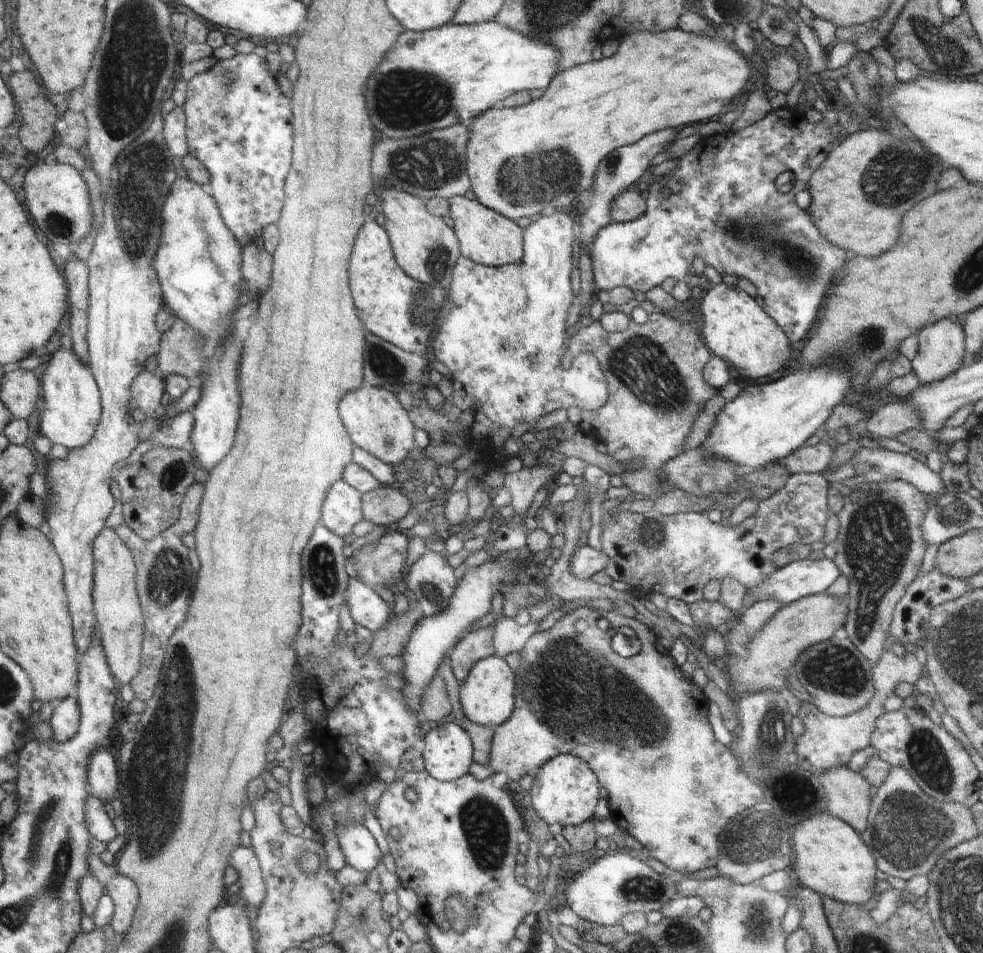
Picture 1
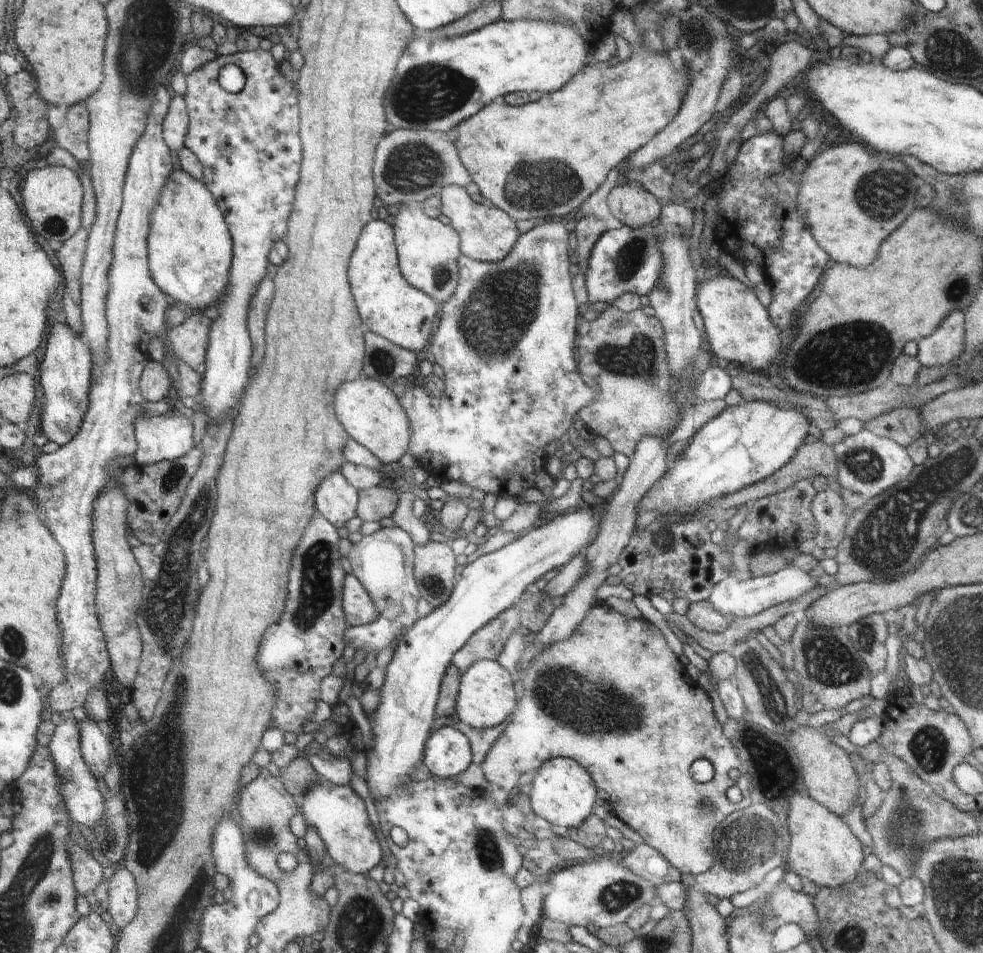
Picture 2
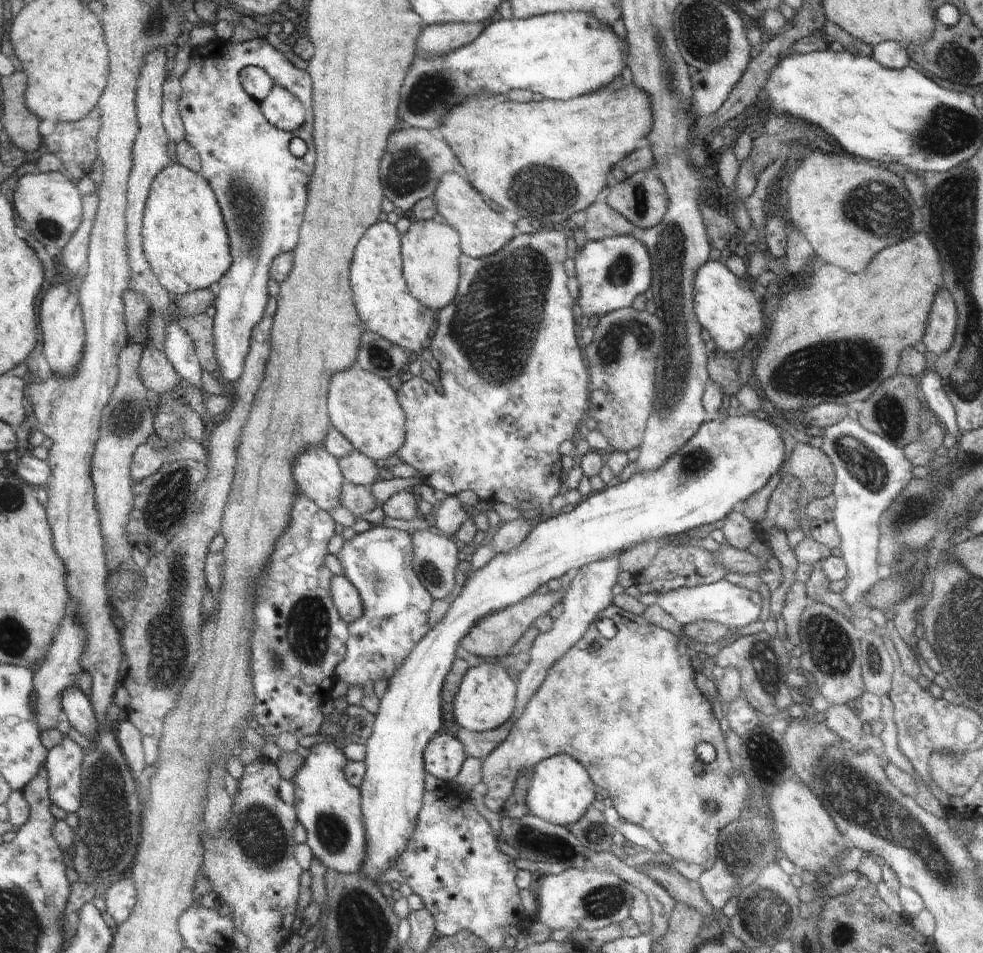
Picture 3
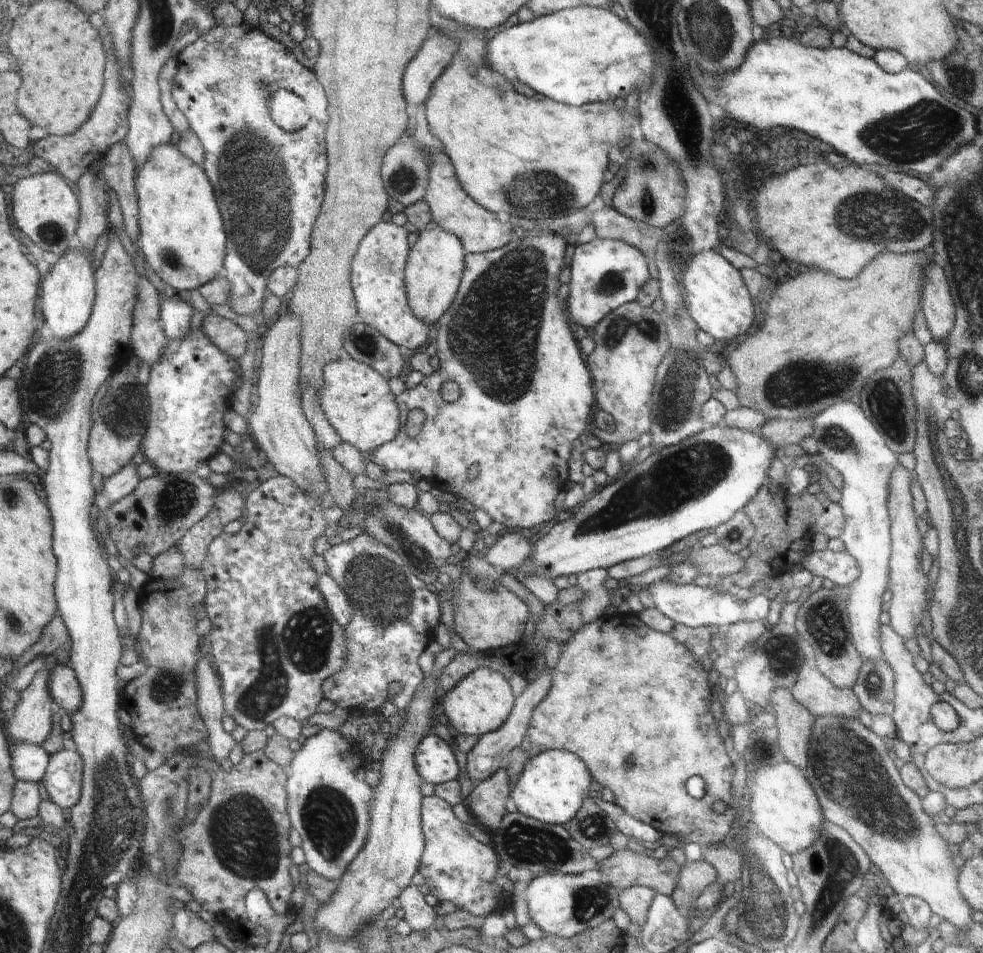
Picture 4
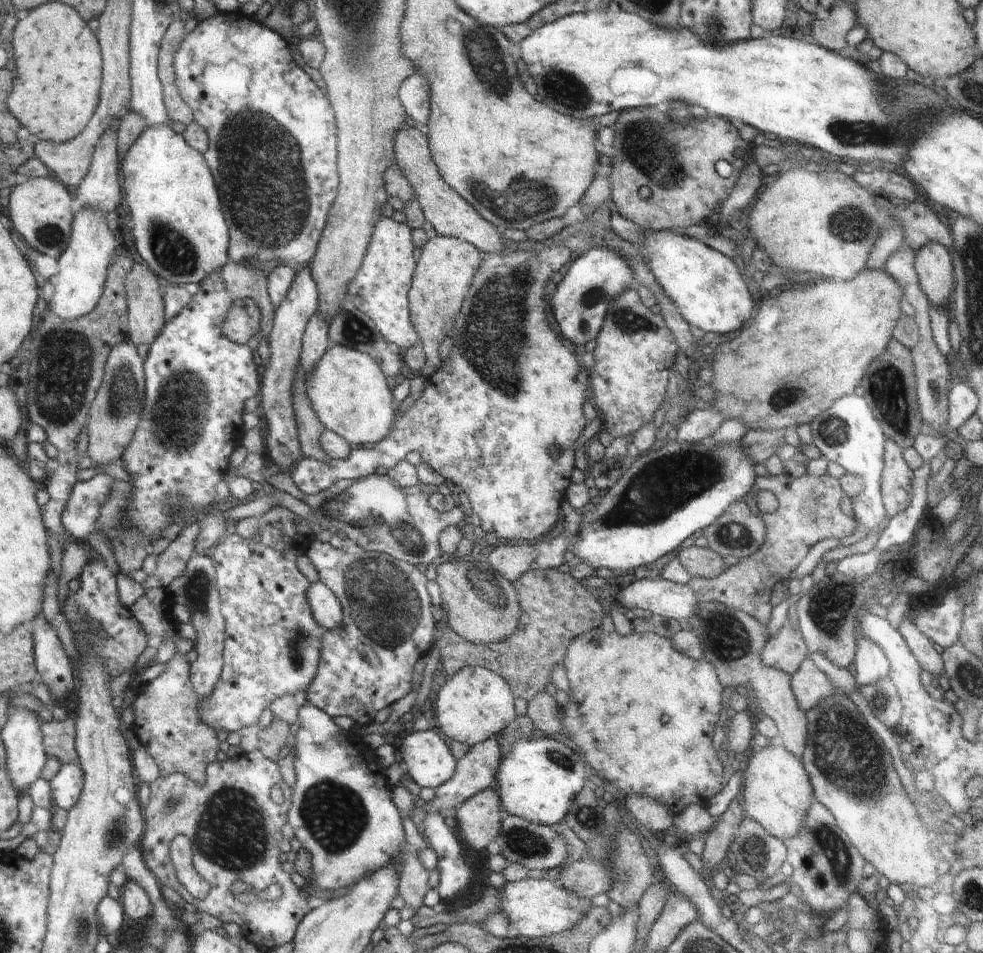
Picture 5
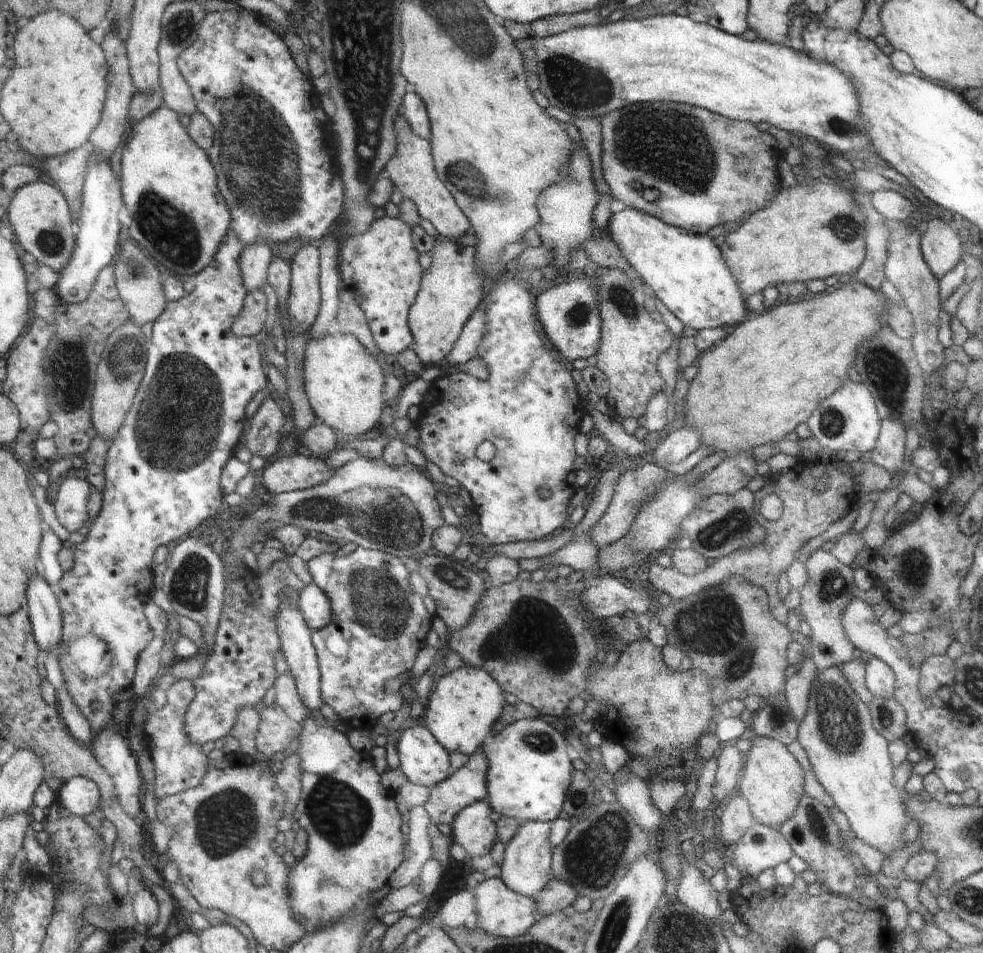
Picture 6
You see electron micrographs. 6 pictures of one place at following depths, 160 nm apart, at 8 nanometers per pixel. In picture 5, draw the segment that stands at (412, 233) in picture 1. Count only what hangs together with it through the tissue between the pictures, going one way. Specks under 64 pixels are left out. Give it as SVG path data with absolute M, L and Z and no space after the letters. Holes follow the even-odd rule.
M437 235L430 239L421 248L421 256L418 258L418 266L415 266L412 284L408 291L409 296L409 315L412 326L416 329L418 335L421 335L422 342L420 345L425 352L425 365L421 368L421 376L427 380L441 368L442 361L438 356L438 346L440 343L453 332L454 323L458 314L461 313L462 305L465 304L466 293L469 293L470 285L473 284L473 278L477 276L478 269L487 256L491 254L483 253L473 244L464 242L454 237L443 237Z

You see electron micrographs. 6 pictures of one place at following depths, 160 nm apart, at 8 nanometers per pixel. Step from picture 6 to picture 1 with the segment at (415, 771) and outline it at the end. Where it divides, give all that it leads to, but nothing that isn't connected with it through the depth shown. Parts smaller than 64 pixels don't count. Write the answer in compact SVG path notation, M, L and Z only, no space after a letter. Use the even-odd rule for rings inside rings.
M446 723L436 726L429 733L422 737L425 741L423 752L424 768L435 779L442 781L453 781L464 777L468 772L468 766L472 764L472 743L470 735L466 734L460 725L456 723Z

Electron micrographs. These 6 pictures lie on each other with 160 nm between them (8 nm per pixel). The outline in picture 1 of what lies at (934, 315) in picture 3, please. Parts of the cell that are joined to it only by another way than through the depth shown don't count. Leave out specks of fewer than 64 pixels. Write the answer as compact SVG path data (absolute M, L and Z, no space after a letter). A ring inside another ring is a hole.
M948 318L933 325L922 327L918 336L918 352L911 361L913 373L920 379L922 385L941 381L950 376L962 366L965 354L965 329L963 321L958 318Z

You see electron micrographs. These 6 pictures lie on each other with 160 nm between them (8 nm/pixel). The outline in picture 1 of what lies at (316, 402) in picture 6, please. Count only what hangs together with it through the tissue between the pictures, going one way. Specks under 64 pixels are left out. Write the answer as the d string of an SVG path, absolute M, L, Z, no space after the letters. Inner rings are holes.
M372 385L354 390L354 394L350 394L350 398L346 398L342 404L342 418L346 418L346 426L350 426L350 438L354 446L362 447L362 450L367 450L390 466L402 463L414 446L413 419L408 418L398 398L388 389Z

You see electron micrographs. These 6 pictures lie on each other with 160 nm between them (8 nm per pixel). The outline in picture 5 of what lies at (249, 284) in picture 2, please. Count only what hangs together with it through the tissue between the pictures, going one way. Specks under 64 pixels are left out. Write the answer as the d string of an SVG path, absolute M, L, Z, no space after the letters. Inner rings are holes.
M241 10L232 11L231 13L220 13L217 12L213 16L202 19L196 25L194 30L186 34L185 39L182 41L180 48L175 52L173 58L173 65L175 70L175 83L182 97L182 100L192 109L193 117L199 125L204 127L204 130L208 133L209 136L209 147L205 152L204 157L209 169L211 170L212 176L214 176L214 182L216 182L216 190L218 190L218 196L220 196L220 206L222 207L222 212L230 228L230 240L229 240L229 249L228 255L233 258L232 261L248 261L254 268L260 267L264 262L270 262L270 260L280 260L280 262L286 262L286 264L294 264L306 267L312 261L313 256L315 255L322 231L326 226L326 218L328 218L331 206L336 198L336 188L338 188L338 168L336 168L336 120L334 120L334 112L332 112L332 106L328 106L328 100L326 100L326 95L320 90L320 87L300 68L292 58L290 54L289 44L284 40L278 33L275 33L272 29L269 29L266 25L260 24L256 18L253 16L246 15Z

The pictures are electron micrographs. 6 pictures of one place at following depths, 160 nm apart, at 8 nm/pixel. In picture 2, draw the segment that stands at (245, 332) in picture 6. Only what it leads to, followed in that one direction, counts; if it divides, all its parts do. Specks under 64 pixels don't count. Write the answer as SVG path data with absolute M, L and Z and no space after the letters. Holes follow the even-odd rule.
M192 312L182 324L171 327L167 334L174 356L178 360L182 359L183 363L193 368L201 377L206 370L212 324L213 320L204 312Z

